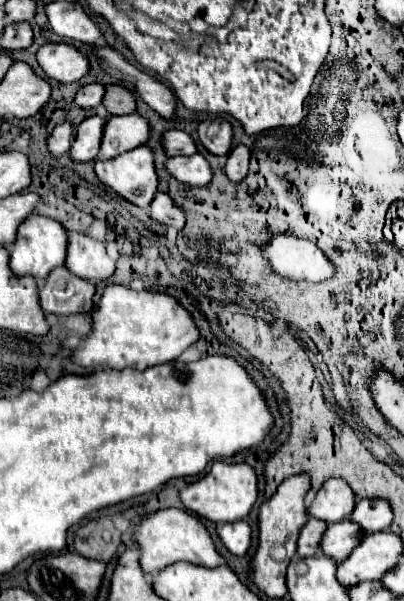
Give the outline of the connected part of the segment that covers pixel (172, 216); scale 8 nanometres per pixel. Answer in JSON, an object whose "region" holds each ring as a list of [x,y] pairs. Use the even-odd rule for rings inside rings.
{"region":[[[157,192],[151,202],[151,218],[157,222],[163,222],[167,226],[175,226],[177,230],[181,230],[185,226],[183,208],[175,206],[175,202],[171,202],[171,196],[161,194],[161,192]]]}

